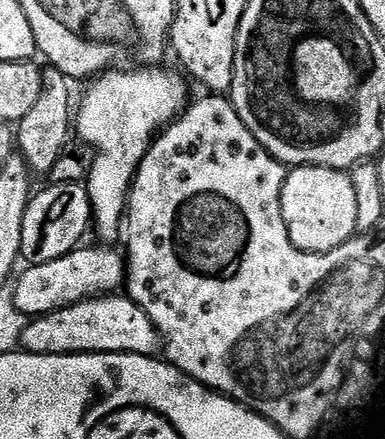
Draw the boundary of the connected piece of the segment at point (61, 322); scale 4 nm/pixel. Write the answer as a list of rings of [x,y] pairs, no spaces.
[[[99,294],[31,317],[19,329],[19,347],[34,354],[78,354],[79,352],[129,352],[155,357],[160,340],[156,327],[127,294]]]

